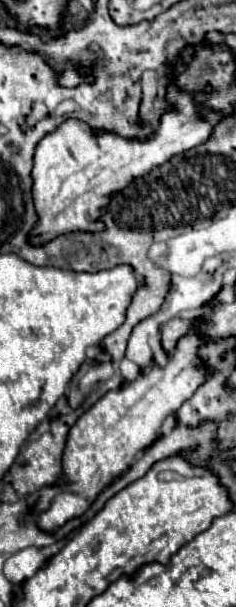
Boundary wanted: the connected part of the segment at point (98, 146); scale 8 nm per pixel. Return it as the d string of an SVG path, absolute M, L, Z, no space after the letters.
M176 85L168 87L166 95L170 111L162 115L160 127L148 141L122 139L114 133L94 135L92 129L82 123L68 119L54 133L46 135L34 155L34 205L38 223L32 231L32 243L40 245L68 231L100 231L104 225L98 217L104 213L108 199L114 191L122 191L136 177L146 175L154 167L170 161L176 153L188 151L210 137L212 127L220 121L220 113L200 113L192 93L180 91Z

